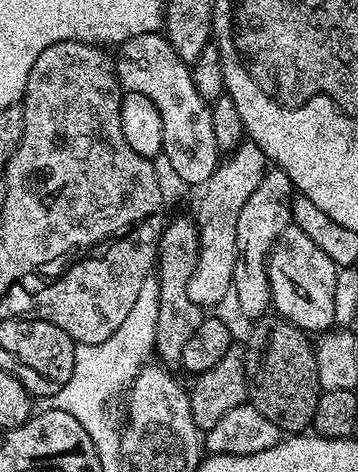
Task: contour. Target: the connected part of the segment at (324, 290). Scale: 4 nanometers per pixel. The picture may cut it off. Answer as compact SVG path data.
M296 225L283 229L269 254L272 310L306 333L330 330L334 326L337 269L337 264L311 241L311 237L307 237L307 233L303 233L303 229Z

